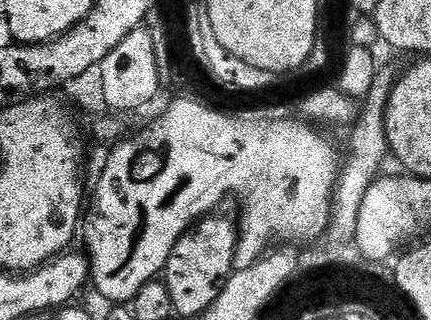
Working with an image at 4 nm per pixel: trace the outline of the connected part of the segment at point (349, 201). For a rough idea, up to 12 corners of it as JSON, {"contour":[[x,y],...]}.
{"contour":[[380,63],[336,182],[342,241],[388,159],[388,102],[404,63]]}

